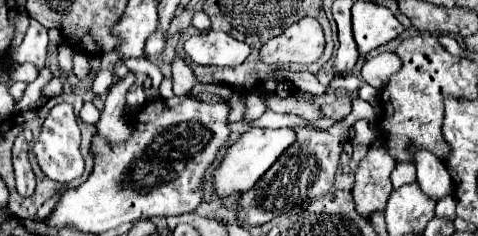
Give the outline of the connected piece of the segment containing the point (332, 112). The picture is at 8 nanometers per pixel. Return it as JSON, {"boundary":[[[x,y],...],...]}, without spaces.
{"boundary":[[[324,93],[324,95],[314,97],[312,103],[320,109],[324,119],[332,119],[332,121],[344,119],[352,111],[352,97],[348,97],[348,95],[328,95],[328,93]]]}

